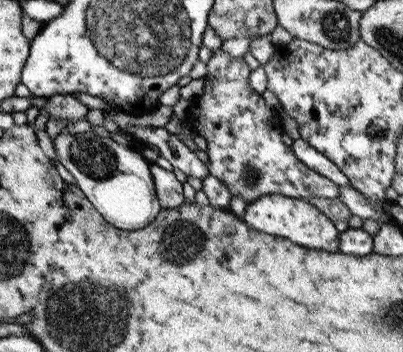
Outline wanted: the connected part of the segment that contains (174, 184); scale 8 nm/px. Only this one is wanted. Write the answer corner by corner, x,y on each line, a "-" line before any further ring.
152,163
151,175
154,181
156,197
164,209
177,208
184,202
183,184
178,181
172,171
166,171
157,164

